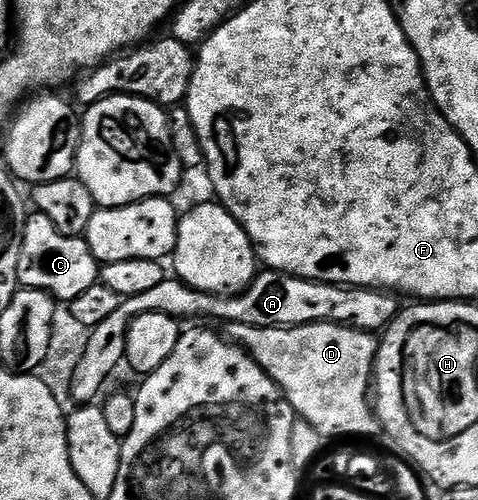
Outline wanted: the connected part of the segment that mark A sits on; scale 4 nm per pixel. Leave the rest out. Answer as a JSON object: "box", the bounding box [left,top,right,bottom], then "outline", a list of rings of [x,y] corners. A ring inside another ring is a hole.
{"box":[70,272,400,406],"outline":[[[259,272],[254,284],[245,293],[233,299],[223,299],[212,293],[199,293],[177,279],[122,300],[116,312],[104,319],[92,330],[91,339],[77,363],[75,373],[70,376],[71,395],[79,406],[93,406],[101,395],[106,380],[126,360],[126,340],[130,324],[145,313],[159,313],[169,317],[215,317],[221,323],[247,325],[261,329],[295,329],[301,325],[346,325],[362,329],[365,333],[382,331],[400,312],[399,298],[393,292],[381,289],[359,289],[345,285],[328,285],[325,281],[306,281],[303,277],[290,277],[287,273]]]}

